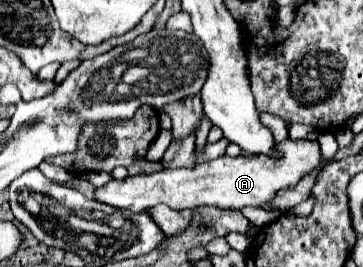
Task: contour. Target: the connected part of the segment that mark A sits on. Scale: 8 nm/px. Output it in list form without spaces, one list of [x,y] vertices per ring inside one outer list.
[[[287,138],[277,148],[283,152],[281,158],[249,156],[249,154],[241,154],[237,158],[221,156],[217,160],[199,164],[195,168],[173,168],[153,174],[137,174],[137,176],[127,176],[121,182],[111,180],[95,190],[95,200],[131,212],[147,212],[157,204],[167,204],[171,210],[185,210],[185,208],[193,210],[199,206],[241,210],[245,206],[261,206],[269,202],[281,188],[295,186],[305,174],[319,168],[321,152],[317,142],[309,140],[295,142]]]

